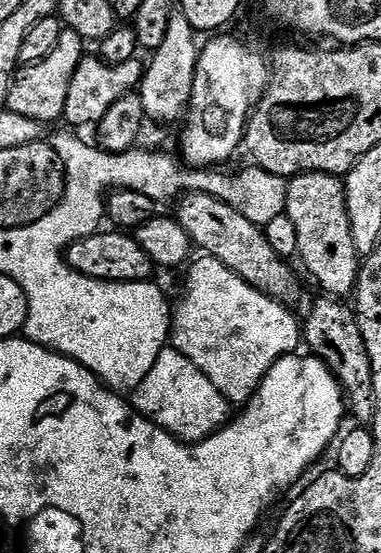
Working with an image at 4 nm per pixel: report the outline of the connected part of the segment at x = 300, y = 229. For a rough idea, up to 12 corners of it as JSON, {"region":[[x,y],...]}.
{"region":[[342,177],[288,181],[284,215],[320,291],[352,297],[363,260]]}

